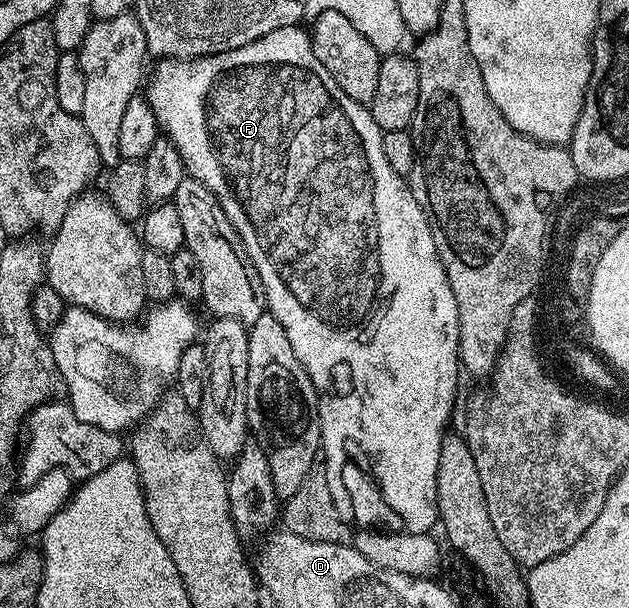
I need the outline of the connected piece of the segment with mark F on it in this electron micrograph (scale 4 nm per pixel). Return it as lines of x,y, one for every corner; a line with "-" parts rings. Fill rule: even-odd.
300,25
287,28
275,28
243,48
231,52
212,54
206,58
168,58
158,61
153,70
153,79
148,79
147,97
151,112
163,131
164,137
175,144
179,156
185,165
188,177
207,184
219,200
227,220
245,245
249,265
257,271
261,286
265,289
265,305
268,313
283,324
287,340
291,340
291,349
299,356
299,364
311,376
311,384
317,390
317,407
321,421
321,454
327,476
327,488
331,488
331,500
335,500
335,512
346,520
352,519
351,499
347,487
343,484
342,471
345,462
351,461
374,479
381,490
386,504
399,514
404,529
411,534
427,534
438,525
437,517
437,477
439,476
439,452
447,433
445,425
453,414
453,405
457,402
457,373
462,373
459,356
459,308
455,304
455,292
447,280
447,272
441,263
439,252
435,248
435,236
427,224
419,200
411,192
408,181
383,156
383,131
373,119
373,111
368,105
351,100
339,84
319,64
319,56
313,51
313,39
301,31

